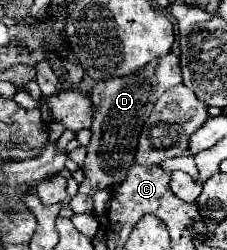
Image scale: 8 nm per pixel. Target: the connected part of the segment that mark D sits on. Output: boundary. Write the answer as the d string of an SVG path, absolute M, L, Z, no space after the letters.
M169 52L161 60L155 60L153 64L147 64L143 74L131 74L115 80L97 82L97 86L91 92L91 100L97 106L97 112L91 126L93 136L87 144L87 158L83 164L85 180L79 184L81 194L93 196L97 190L103 190L111 184L119 184L127 176L127 168L135 164L139 132L145 120L149 118L155 102L165 90L181 82L183 76L179 68L179 58L173 52Z

